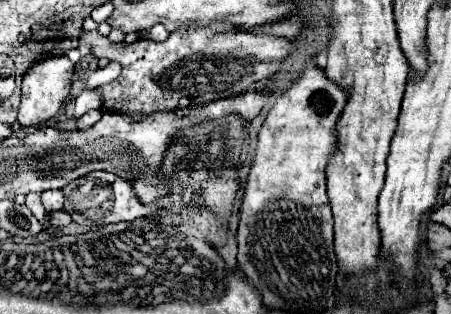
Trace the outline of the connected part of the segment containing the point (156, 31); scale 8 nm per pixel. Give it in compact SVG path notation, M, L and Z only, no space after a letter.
M154 25L154 27L150 27L148 31L144 31L144 37L148 37L148 39L152 39L152 41L166 41L168 39L168 31L166 31L166 27L164 25Z

